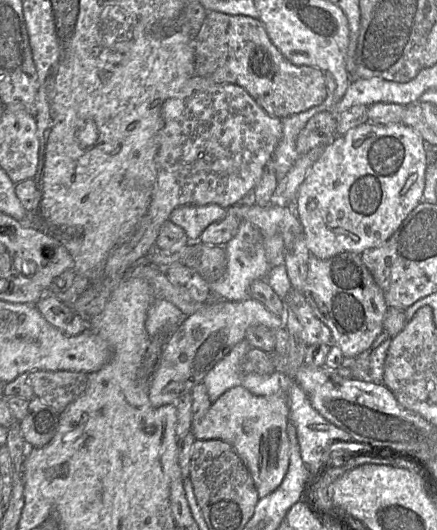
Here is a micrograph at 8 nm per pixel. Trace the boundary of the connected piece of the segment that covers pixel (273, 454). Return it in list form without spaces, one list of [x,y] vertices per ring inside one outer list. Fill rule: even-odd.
[[[236,386],[225,391],[211,404],[206,414],[192,425],[191,432],[196,439],[219,439],[229,443],[251,474],[259,498],[263,498],[281,484],[288,470],[290,448],[287,426],[289,420],[290,406],[287,393],[257,396],[242,386]]]

